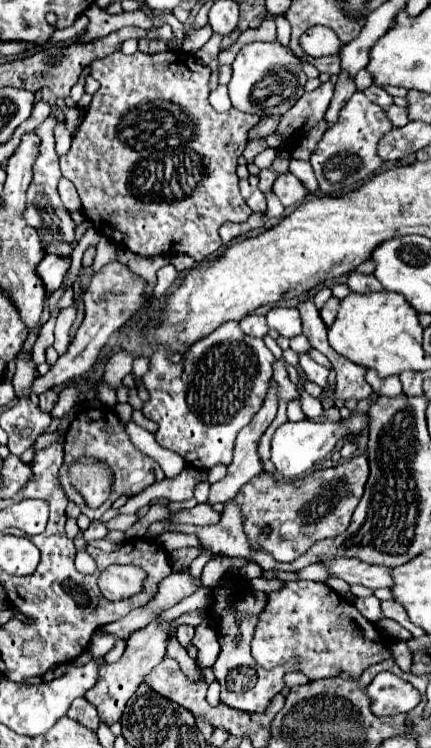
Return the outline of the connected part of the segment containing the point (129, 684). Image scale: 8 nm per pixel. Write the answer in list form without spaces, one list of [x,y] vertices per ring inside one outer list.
[[[154,620],[146,628],[140,628],[138,632],[134,632],[134,636],[130,636],[128,648],[116,664],[98,666],[98,684],[94,684],[94,688],[90,688],[84,696],[88,702],[92,702],[98,708],[100,720],[104,720],[106,724],[120,720],[128,698],[136,692],[136,688],[144,680],[144,676],[164,658],[166,644],[172,636],[174,636],[174,624],[170,620],[162,620],[162,622]]]

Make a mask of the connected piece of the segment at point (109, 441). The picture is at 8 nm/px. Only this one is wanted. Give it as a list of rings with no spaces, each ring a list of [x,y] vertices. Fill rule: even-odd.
[[[100,406],[100,408],[86,408],[82,412],[78,412],[78,416],[74,418],[74,422],[70,424],[68,432],[66,432],[66,442],[64,442],[64,461],[59,471],[59,479],[62,480],[62,488],[66,492],[69,501],[74,502],[82,510],[82,514],[86,514],[90,520],[100,518],[110,504],[114,504],[114,500],[122,494],[138,494],[140,490],[144,490],[146,486],[158,482],[164,478],[162,468],[158,466],[156,460],[152,460],[150,456],[142,454],[140,450],[136,450],[130,440],[128,434],[122,430],[122,422],[118,420],[118,416],[112,412],[112,408]],[[78,458],[94,458],[94,460],[102,460],[112,468],[112,490],[108,500],[100,506],[100,508],[89,508],[84,503],[81,495],[69,483],[68,468],[74,460]]]

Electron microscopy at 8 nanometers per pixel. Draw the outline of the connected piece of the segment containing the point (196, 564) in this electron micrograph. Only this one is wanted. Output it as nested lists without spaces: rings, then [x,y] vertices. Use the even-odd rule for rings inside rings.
[[[204,550],[204,554],[198,556],[198,558],[190,564],[190,574],[192,574],[194,578],[200,578],[200,572],[202,572],[202,568],[204,568],[204,564],[210,560],[210,556],[212,556],[212,552],[210,552],[210,550]]]

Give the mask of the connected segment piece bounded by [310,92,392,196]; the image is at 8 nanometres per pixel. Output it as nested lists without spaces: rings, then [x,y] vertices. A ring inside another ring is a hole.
[[[354,92],[354,96],[340,110],[340,118],[334,128],[328,128],[312,152],[310,164],[314,168],[318,186],[322,194],[340,196],[348,186],[368,180],[376,170],[382,168],[384,160],[378,156],[378,140],[392,128],[390,118],[384,108],[366,100],[364,92]]]

